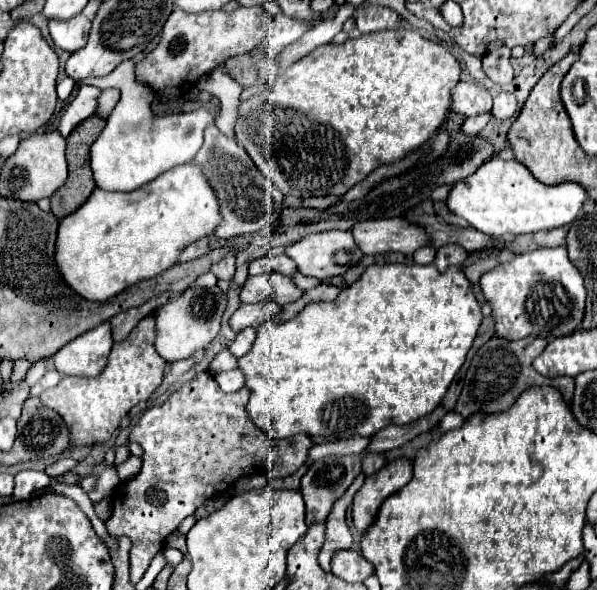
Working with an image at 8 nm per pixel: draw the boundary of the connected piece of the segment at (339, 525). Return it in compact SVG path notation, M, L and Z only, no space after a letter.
M360 473L350 487L344 493L342 499L338 499L334 503L334 509L330 511L330 517L326 519L326 541L322 545L322 549L318 551L318 563L320 567L330 573L330 557L334 555L336 549L350 549L352 547L352 533L346 525L346 509L352 503L354 493L360 489L364 483L364 474Z

